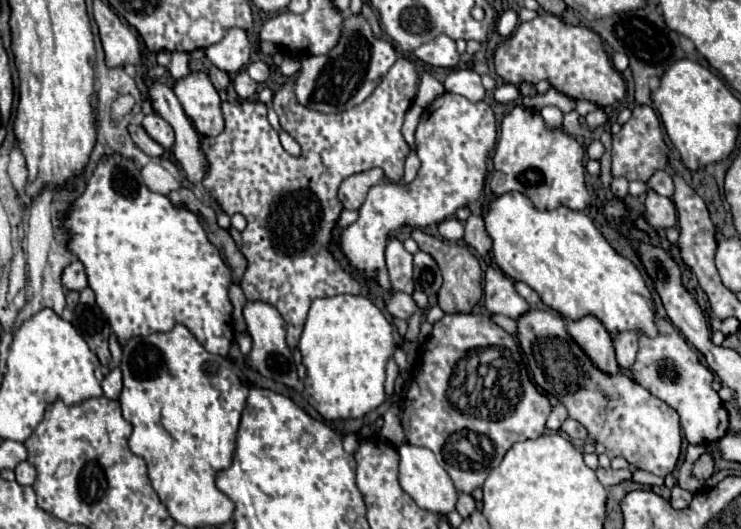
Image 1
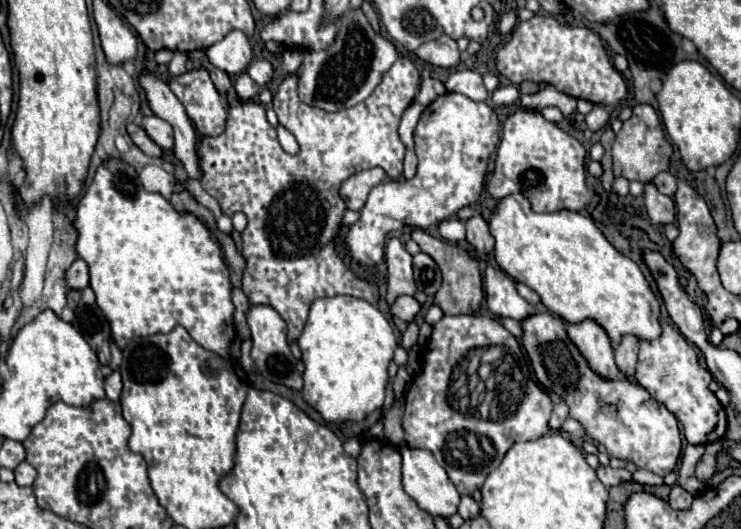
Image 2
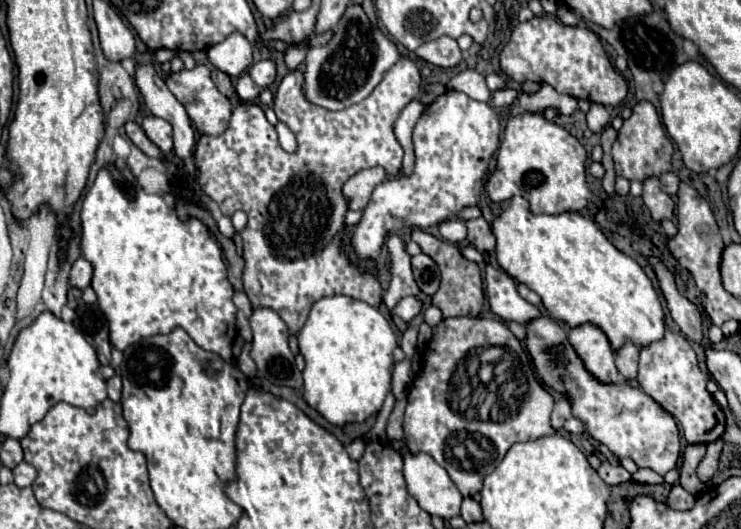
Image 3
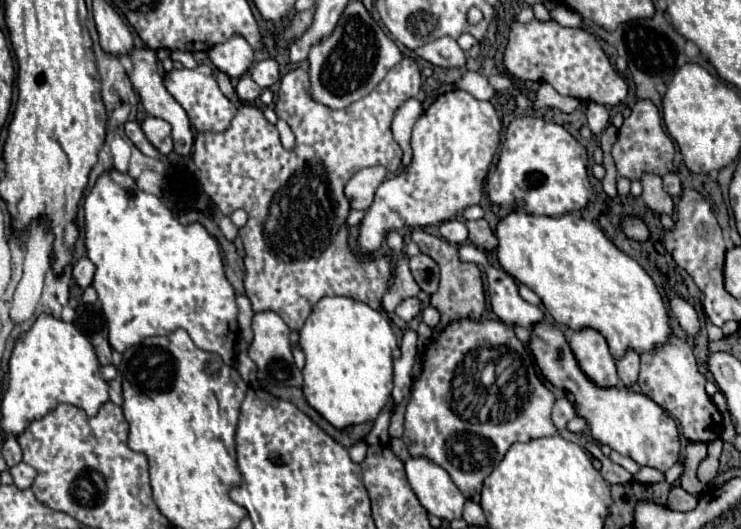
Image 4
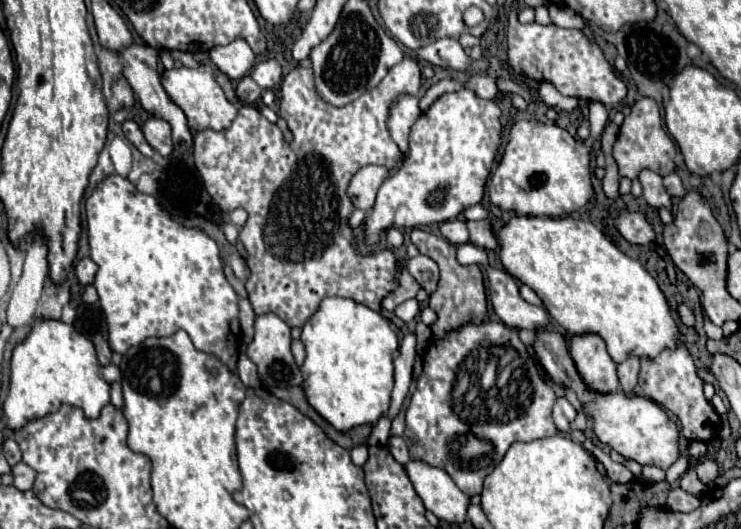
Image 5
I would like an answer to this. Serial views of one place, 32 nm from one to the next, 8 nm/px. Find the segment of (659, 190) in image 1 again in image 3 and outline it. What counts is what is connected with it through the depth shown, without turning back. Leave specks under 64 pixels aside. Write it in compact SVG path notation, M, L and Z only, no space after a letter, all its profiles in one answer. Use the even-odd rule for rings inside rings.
M664 172L664 174L658 176L658 180L660 180L660 188L662 188L666 194L674 196L674 194L678 192L678 176L676 176L674 172Z

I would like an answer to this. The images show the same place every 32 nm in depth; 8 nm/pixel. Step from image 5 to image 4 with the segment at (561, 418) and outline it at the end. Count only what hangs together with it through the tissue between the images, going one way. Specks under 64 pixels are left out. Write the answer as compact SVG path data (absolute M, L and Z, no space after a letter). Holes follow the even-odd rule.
M568 398L556 400L554 410L552 410L552 424L554 424L558 430L564 430L564 428L566 428L566 422L572 420L574 416L576 416L576 414L574 414L574 406L568 402Z

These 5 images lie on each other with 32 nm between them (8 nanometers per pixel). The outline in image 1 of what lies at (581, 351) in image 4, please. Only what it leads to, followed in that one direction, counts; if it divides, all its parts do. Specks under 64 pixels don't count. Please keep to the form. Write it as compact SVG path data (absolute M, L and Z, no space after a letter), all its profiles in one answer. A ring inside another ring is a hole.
M588 314L580 320L566 318L566 326L572 338L580 342L582 350L592 358L592 362L596 362L596 366L600 366L600 370L604 370L606 374L620 372L610 332L604 328L604 324L596 316Z

